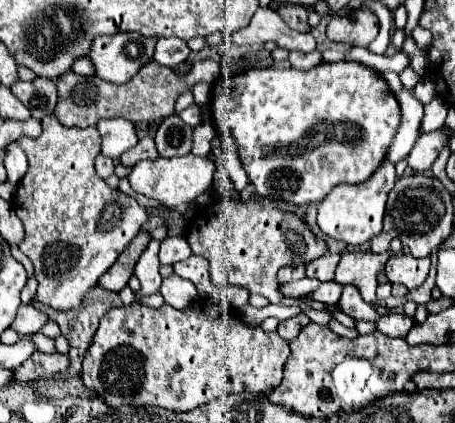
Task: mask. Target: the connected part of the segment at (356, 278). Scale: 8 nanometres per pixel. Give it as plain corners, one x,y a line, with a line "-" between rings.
343,253
335,271
335,281
341,285
355,285
361,297
374,305
377,271
385,267
387,257
377,253

